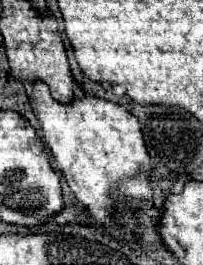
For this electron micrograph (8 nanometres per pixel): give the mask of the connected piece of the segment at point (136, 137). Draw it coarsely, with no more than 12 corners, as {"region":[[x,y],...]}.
{"region":[[30,86],[70,190],[116,226],[110,194],[152,198],[136,116]]}

